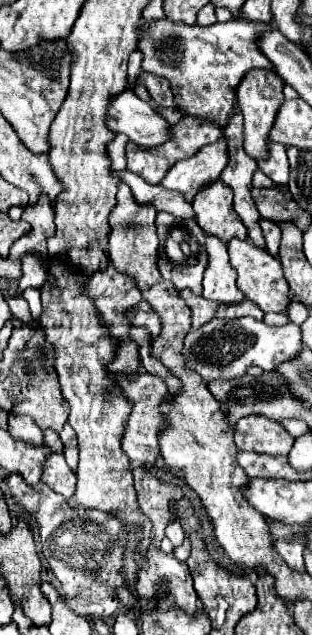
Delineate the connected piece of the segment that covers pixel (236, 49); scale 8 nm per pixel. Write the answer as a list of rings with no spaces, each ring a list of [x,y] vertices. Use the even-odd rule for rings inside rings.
[[[169,18],[141,22],[137,28],[137,50],[143,52],[141,70],[169,80],[179,112],[203,116],[225,126],[227,118],[231,116],[235,86],[241,82],[243,74],[253,68],[275,70],[255,46],[255,38],[267,28],[271,28],[271,24],[247,20],[229,20],[225,24],[215,22],[211,26],[189,26]]]

